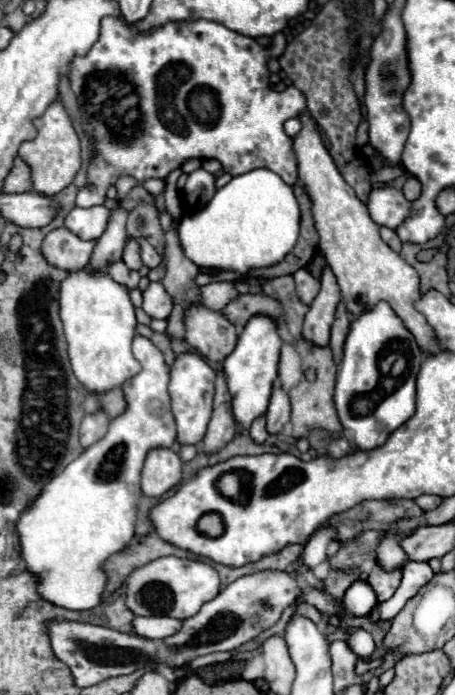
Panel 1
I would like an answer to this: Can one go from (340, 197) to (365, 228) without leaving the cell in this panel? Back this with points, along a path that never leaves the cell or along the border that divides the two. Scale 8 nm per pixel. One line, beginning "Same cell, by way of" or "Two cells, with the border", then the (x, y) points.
Same cell, by way of (364, 225)

